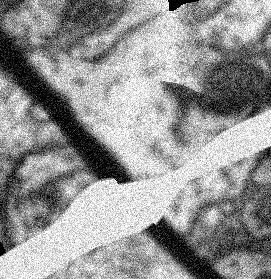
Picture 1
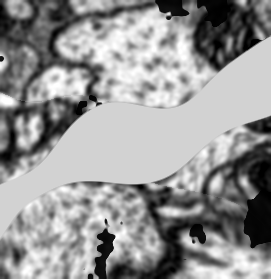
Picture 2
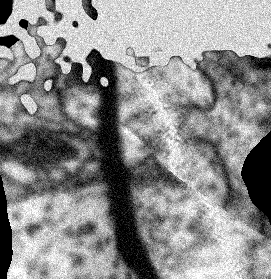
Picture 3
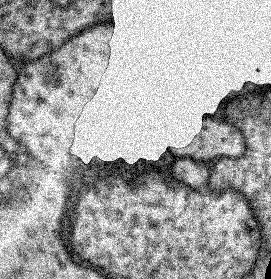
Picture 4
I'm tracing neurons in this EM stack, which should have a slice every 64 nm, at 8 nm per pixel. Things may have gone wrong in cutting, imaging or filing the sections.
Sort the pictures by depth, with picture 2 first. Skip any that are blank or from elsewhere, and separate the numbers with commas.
2, 1, 3, 4

